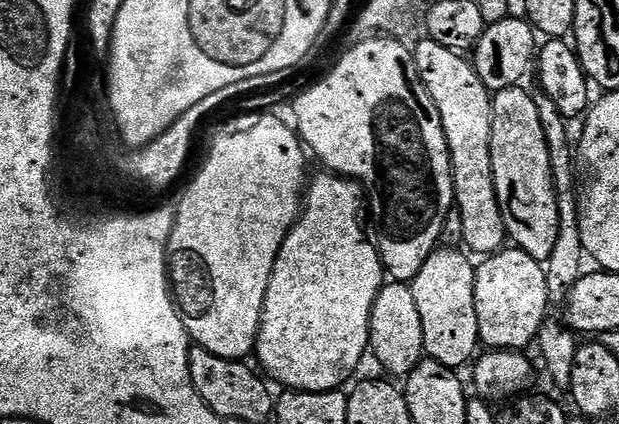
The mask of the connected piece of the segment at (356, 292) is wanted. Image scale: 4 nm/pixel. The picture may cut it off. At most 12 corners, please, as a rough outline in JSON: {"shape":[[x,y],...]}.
{"shape":[[308,183],[267,284],[255,358],[341,390],[383,285],[363,191]]}

